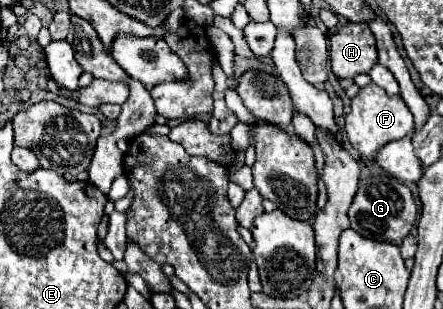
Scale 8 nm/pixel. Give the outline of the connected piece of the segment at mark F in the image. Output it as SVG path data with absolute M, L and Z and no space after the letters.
M371 84L361 88L359 94L351 100L351 112L345 116L345 132L347 132L347 140L359 154L363 154L369 160L375 160L383 144L411 136L413 116L405 106L405 102L401 100L401 96L387 96L383 88Z

